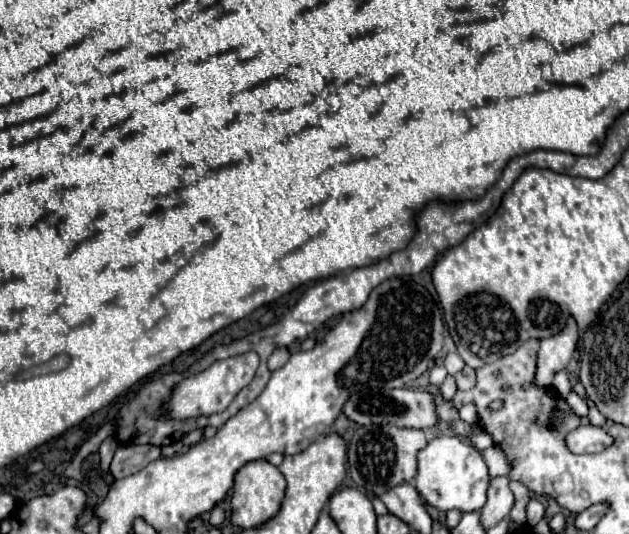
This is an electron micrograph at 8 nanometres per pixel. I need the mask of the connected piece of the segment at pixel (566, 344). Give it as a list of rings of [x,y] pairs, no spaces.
[[[573,318],[567,320],[565,328],[557,336],[549,336],[541,340],[537,376],[535,376],[537,386],[549,386],[553,382],[553,376],[569,364],[573,352],[577,350],[577,342],[579,342],[579,334]]]

